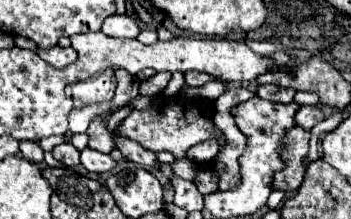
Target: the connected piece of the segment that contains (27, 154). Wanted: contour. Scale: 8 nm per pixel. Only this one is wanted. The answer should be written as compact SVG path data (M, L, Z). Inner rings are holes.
M19 142L19 150L21 150L21 156L35 162L35 164L41 164L43 162L43 150L39 146L39 142Z

